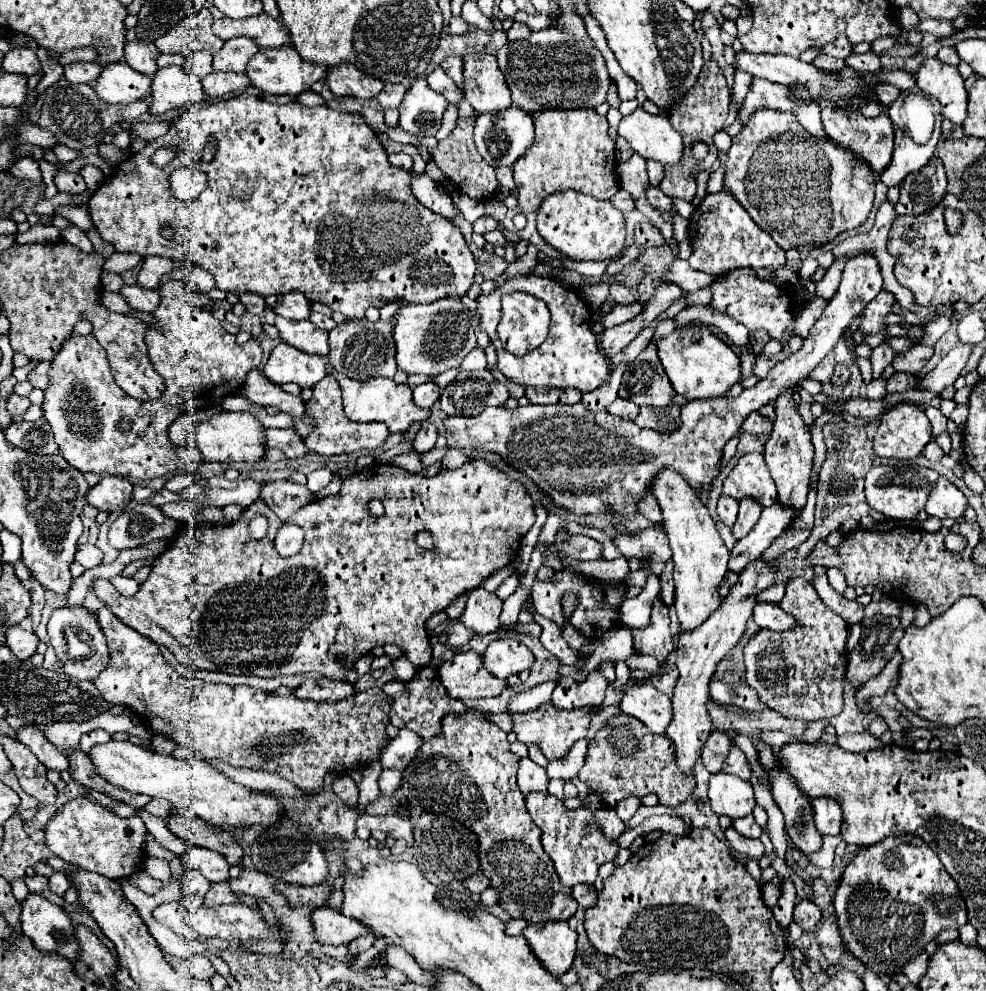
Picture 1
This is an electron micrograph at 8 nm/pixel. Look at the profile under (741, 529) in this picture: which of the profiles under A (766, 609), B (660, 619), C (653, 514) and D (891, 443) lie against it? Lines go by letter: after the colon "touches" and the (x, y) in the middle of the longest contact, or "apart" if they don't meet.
A: apart
B: apart
C: apart
D: apart

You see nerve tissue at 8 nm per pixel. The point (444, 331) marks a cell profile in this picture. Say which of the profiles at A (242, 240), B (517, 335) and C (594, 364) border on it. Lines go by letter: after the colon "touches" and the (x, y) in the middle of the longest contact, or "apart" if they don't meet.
A: touches (430, 302)
B: apart
C: touches (478, 319)

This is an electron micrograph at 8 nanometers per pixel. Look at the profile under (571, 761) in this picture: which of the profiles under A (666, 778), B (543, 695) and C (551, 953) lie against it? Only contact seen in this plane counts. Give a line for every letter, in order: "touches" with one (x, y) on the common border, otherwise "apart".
A: touches (584, 759)
B: apart
C: apart

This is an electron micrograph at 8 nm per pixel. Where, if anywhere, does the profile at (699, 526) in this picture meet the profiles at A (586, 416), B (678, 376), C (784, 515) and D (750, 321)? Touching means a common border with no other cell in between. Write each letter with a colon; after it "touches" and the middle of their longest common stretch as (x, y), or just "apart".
A: touches (679, 474)
B: apart
C: touches (728, 560)
D: apart

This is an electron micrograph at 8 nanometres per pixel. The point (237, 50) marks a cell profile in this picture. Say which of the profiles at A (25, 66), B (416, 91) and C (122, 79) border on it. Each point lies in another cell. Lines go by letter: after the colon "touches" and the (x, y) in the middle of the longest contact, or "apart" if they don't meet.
A: apart
B: apart
C: apart

